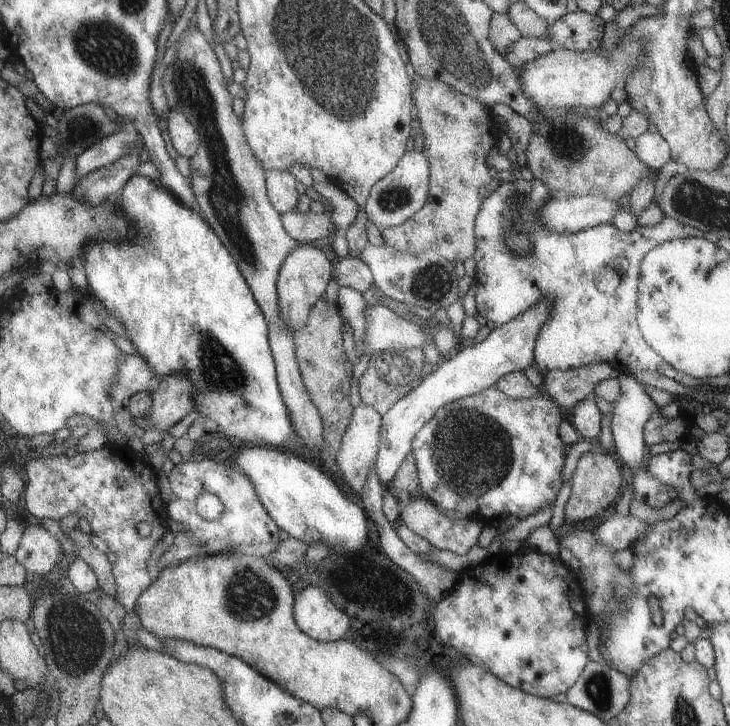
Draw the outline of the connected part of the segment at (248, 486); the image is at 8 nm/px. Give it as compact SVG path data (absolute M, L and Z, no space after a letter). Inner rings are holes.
M205 459L200 462L181 462L175 464L168 475L174 499L170 502L170 514L176 523L189 526L185 533L190 533L195 541L206 543L209 540L222 538L232 546L240 544L264 544L265 542L280 542L278 539L279 526L269 515L264 503L254 490L250 479L235 466L218 464ZM204 493L214 493L224 505L221 515L213 521L204 520L195 512L194 502Z

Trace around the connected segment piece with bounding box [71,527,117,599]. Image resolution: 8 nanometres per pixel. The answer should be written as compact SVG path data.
M76 527L71 534L71 539L79 547L79 556L86 559L98 573L101 582L100 588L116 599L117 583L114 578L113 563L110 562L110 558L106 556L104 551L92 546L92 535L84 534L79 527Z

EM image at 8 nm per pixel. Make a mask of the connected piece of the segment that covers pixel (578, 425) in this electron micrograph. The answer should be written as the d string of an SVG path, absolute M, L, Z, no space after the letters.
M594 394L582 399L576 409L569 412L569 419L582 439L594 440L600 434L602 414L594 401Z

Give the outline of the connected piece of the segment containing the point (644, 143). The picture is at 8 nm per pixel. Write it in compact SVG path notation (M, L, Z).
M644 132L635 138L635 153L651 169L659 170L671 158L671 148L660 133Z

